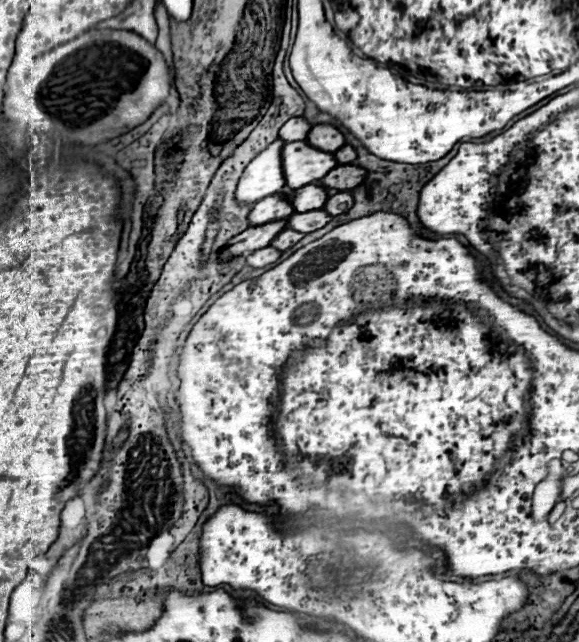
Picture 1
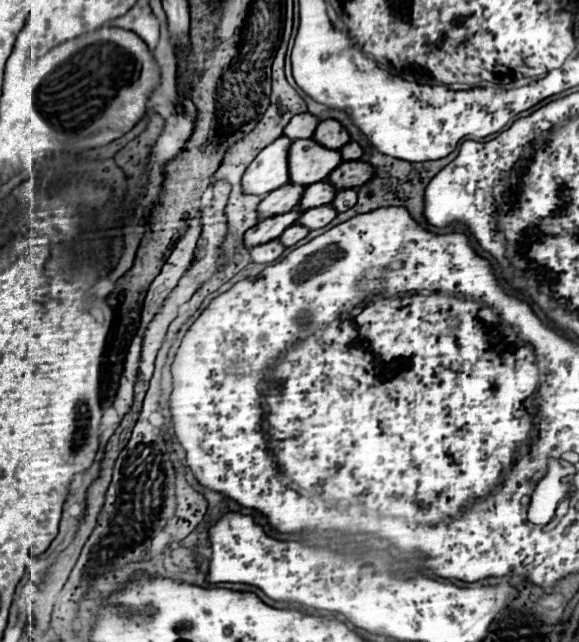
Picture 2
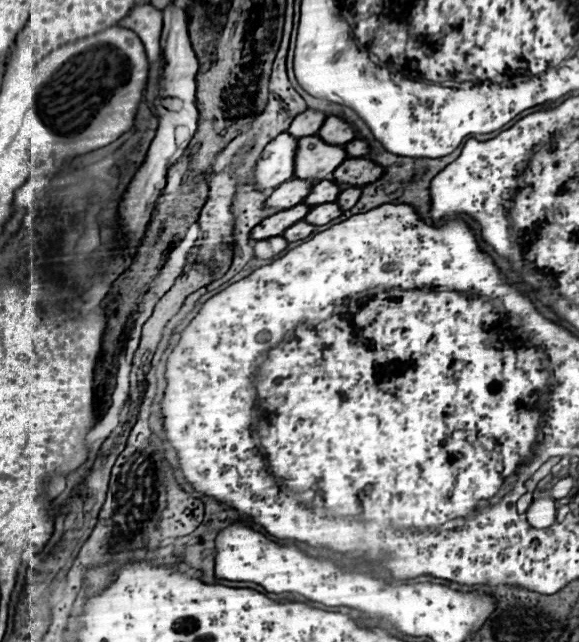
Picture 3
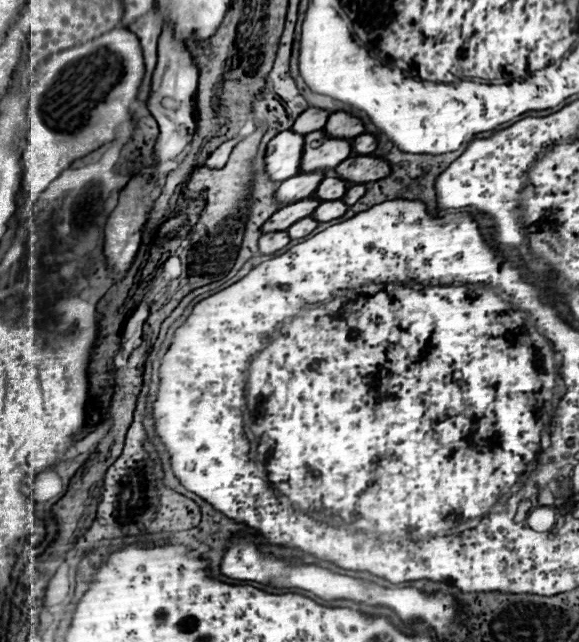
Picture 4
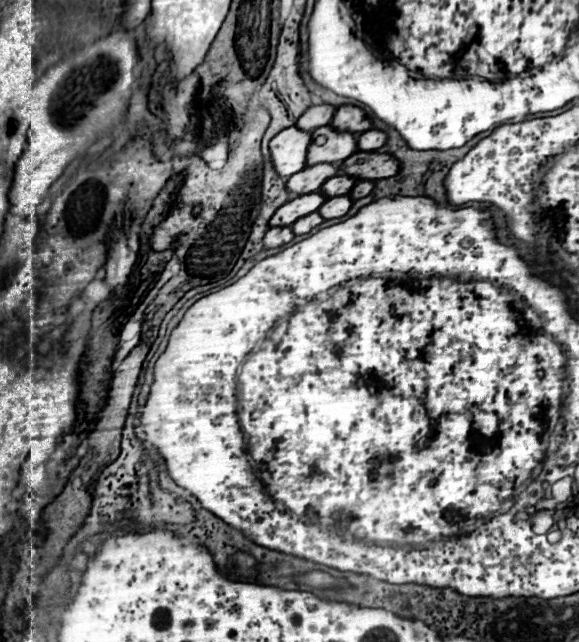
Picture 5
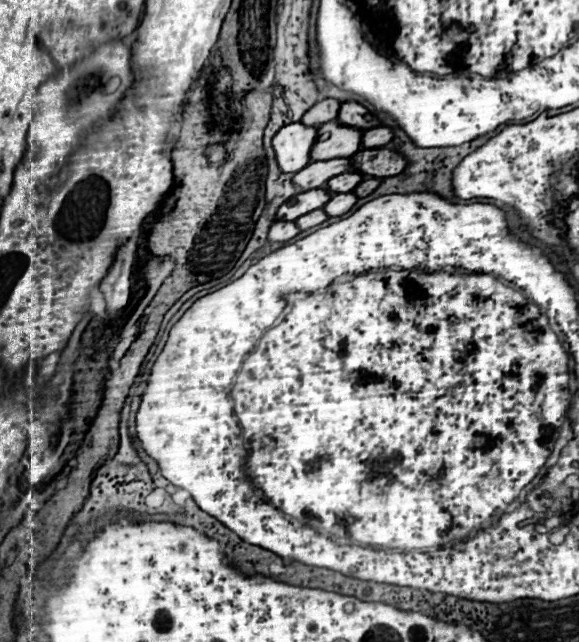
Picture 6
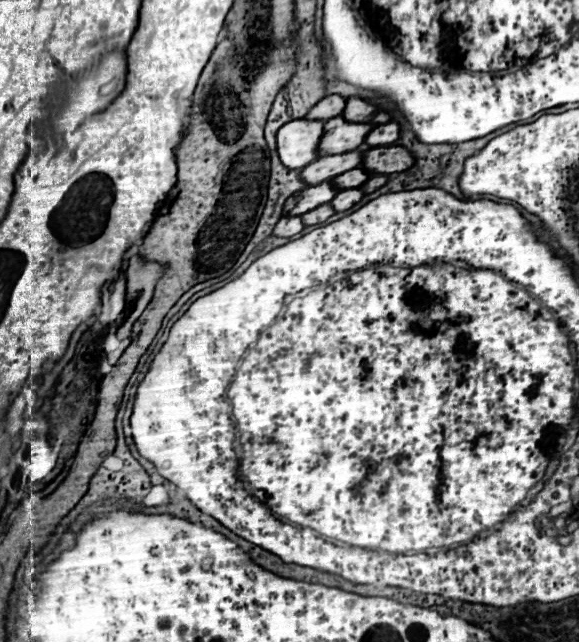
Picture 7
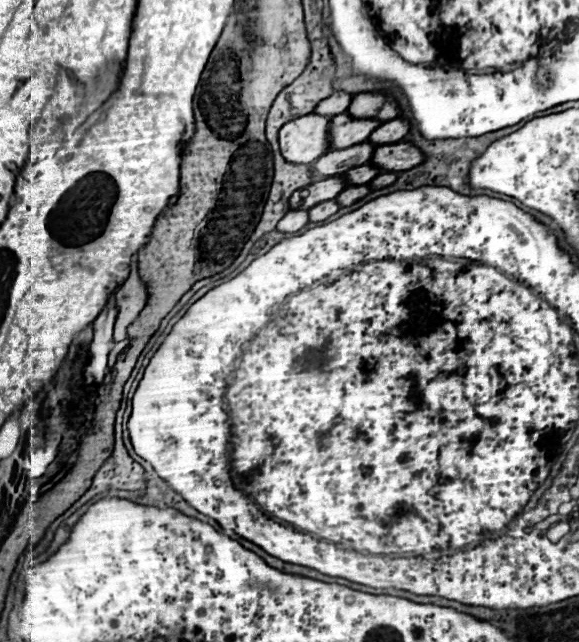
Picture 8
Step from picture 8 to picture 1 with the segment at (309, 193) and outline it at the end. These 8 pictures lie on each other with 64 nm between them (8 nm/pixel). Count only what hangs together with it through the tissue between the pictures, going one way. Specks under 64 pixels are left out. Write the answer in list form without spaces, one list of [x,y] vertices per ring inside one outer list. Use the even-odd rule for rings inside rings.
[[[276,220],[276,222],[264,224],[260,228],[248,228],[248,230],[244,230],[242,234],[234,236],[228,242],[228,246],[224,248],[224,252],[220,254],[220,260],[244,256],[244,254],[250,254],[254,250],[266,248],[284,228],[286,228],[286,220]]]

